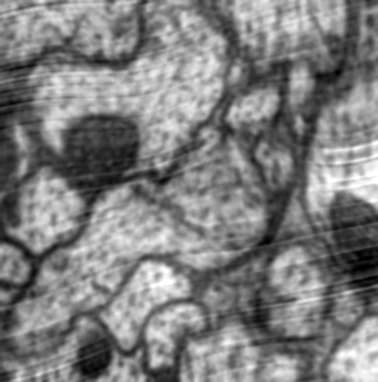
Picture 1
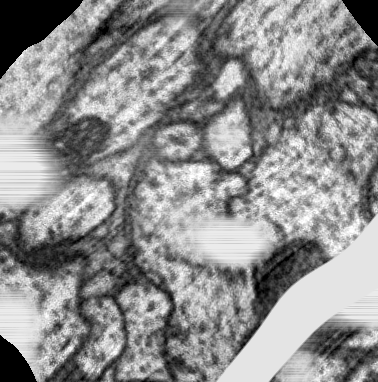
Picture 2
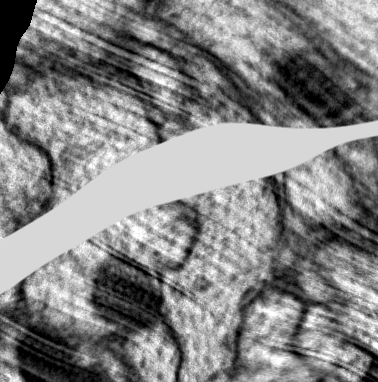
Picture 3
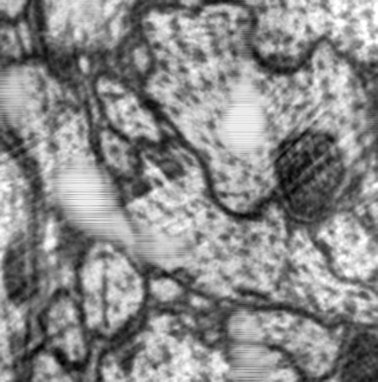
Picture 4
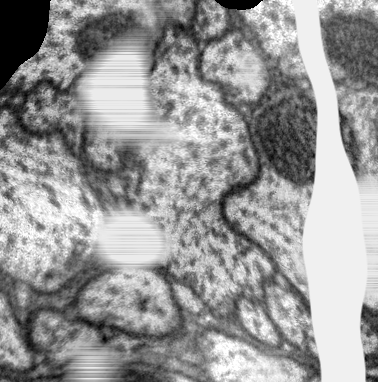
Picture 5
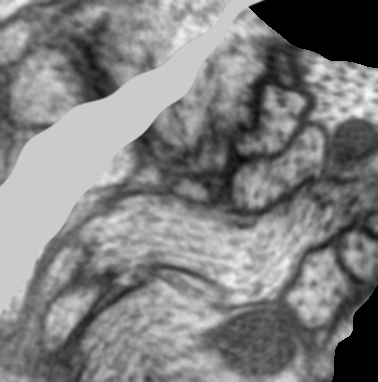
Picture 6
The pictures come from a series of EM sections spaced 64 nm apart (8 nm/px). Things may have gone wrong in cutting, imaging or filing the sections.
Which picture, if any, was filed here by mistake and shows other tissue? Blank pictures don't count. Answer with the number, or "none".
none

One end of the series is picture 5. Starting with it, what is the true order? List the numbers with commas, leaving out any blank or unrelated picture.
5, 4, 6, 3, 2, 1

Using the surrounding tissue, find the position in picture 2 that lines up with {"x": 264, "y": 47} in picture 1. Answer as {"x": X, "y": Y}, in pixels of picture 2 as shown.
{"x": 266, "y": 97}

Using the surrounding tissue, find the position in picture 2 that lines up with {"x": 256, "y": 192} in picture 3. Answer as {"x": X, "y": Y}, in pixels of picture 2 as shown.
{"x": 160, "y": 180}

